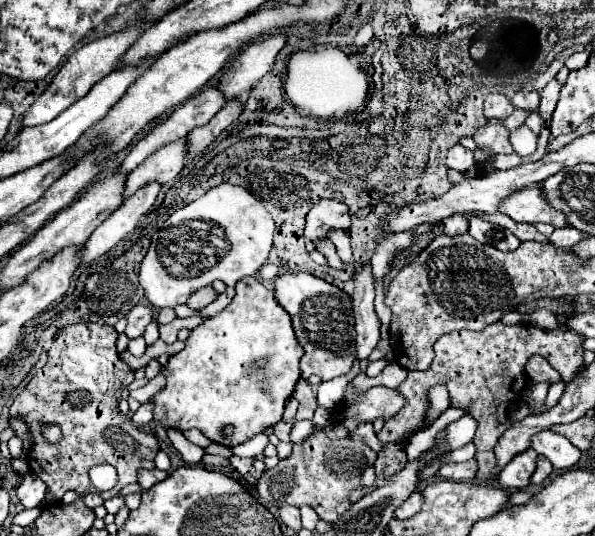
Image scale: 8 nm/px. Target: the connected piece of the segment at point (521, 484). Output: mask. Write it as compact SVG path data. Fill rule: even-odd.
M528 448L522 454L516 454L498 474L498 484L506 490L522 490L530 484L530 476L536 468L536 450Z

